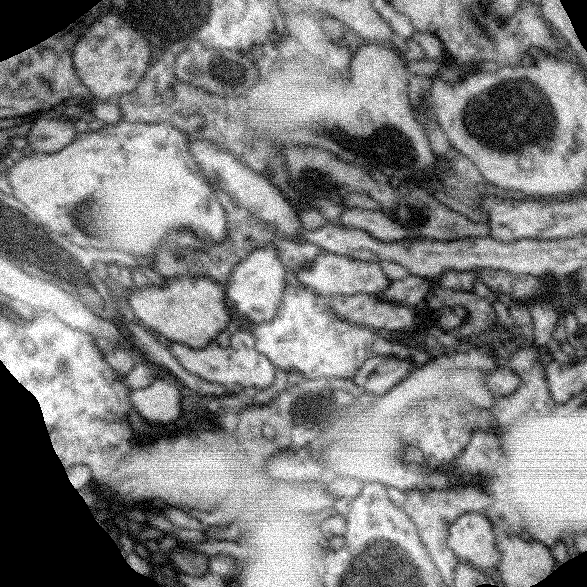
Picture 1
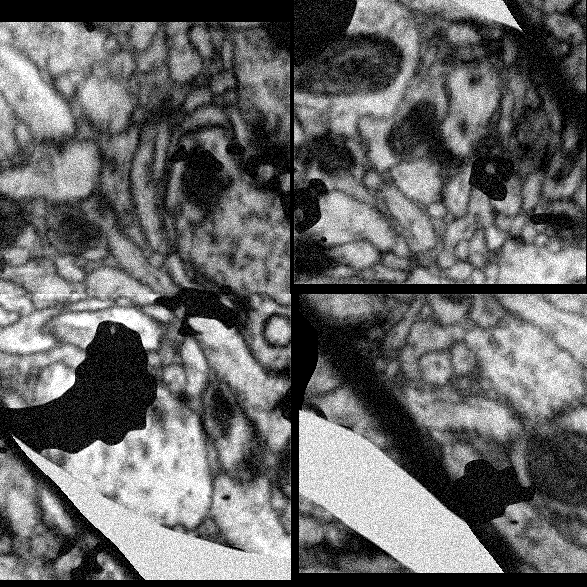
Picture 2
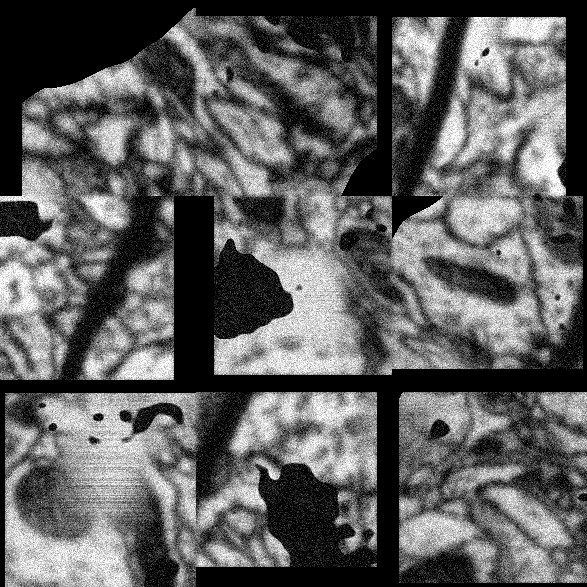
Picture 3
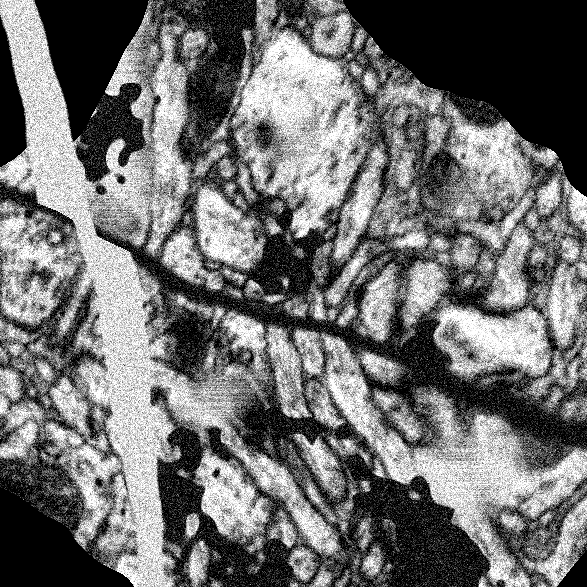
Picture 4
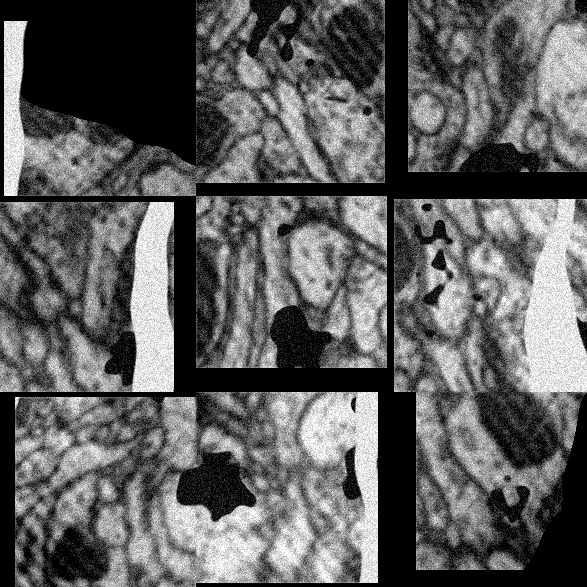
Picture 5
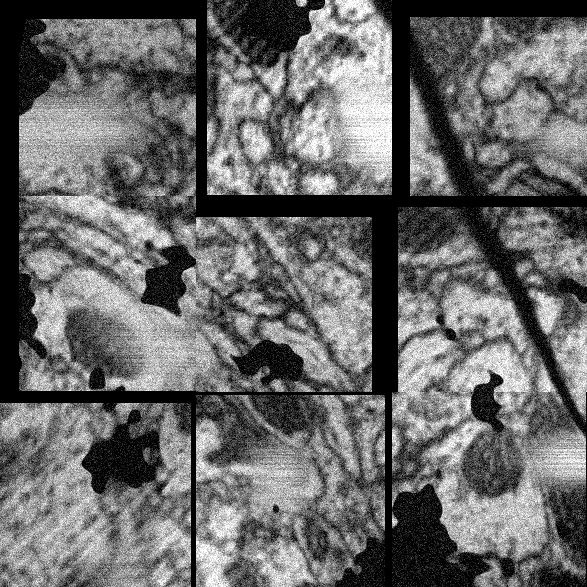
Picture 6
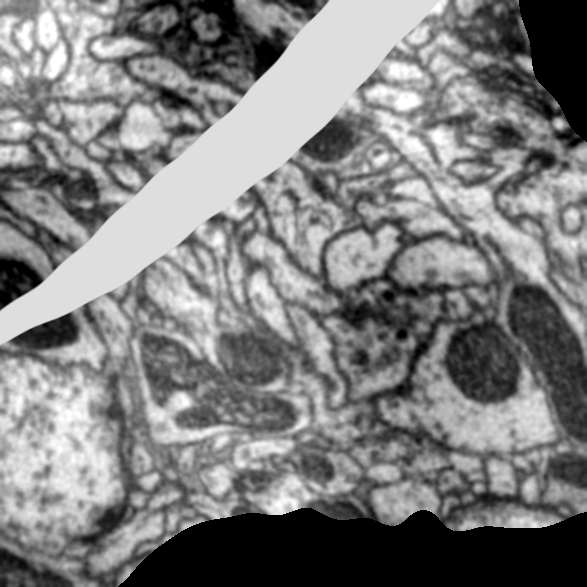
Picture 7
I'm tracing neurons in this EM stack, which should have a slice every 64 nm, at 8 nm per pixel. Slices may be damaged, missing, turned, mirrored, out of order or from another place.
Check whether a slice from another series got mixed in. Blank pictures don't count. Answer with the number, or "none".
none

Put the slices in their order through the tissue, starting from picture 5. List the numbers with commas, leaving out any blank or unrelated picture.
5, 2, 4, 1, 6, 7, 3

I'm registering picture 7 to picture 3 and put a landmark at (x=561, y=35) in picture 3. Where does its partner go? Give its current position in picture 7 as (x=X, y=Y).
(x=401, y=258)

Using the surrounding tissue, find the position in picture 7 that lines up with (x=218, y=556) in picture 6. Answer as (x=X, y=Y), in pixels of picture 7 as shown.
(x=216, y=502)

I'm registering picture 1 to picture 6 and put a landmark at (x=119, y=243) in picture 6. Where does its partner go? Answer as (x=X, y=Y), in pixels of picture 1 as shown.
(x=563, y=238)

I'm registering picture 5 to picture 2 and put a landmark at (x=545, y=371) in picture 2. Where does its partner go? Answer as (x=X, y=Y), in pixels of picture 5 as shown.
(x=330, y=112)

